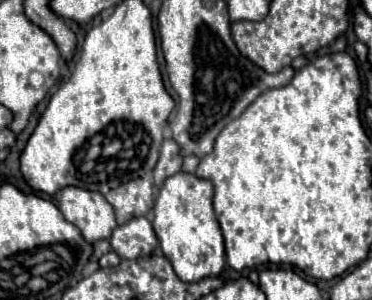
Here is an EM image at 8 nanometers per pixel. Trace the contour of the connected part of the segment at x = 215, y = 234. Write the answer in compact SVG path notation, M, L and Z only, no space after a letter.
M177 172L167 178L155 200L153 228L161 242L163 254L173 264L177 276L189 284L209 276L219 276L225 268L225 244L219 222L213 212L213 186L193 174Z

